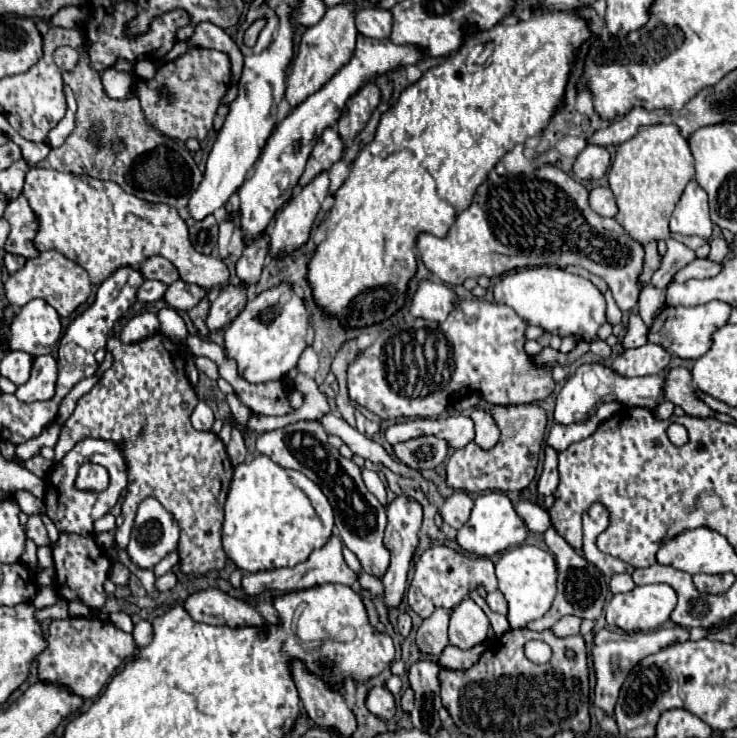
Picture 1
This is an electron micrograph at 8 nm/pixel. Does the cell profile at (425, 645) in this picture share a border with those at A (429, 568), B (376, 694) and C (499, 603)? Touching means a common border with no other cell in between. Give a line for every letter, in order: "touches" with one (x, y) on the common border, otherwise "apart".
A: touches (434, 610)
B: apart
C: apart

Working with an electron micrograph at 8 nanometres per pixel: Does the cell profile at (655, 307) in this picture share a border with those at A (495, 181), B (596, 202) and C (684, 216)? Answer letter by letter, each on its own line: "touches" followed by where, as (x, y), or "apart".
A: touches (639, 295)
B: apart
C: apart

